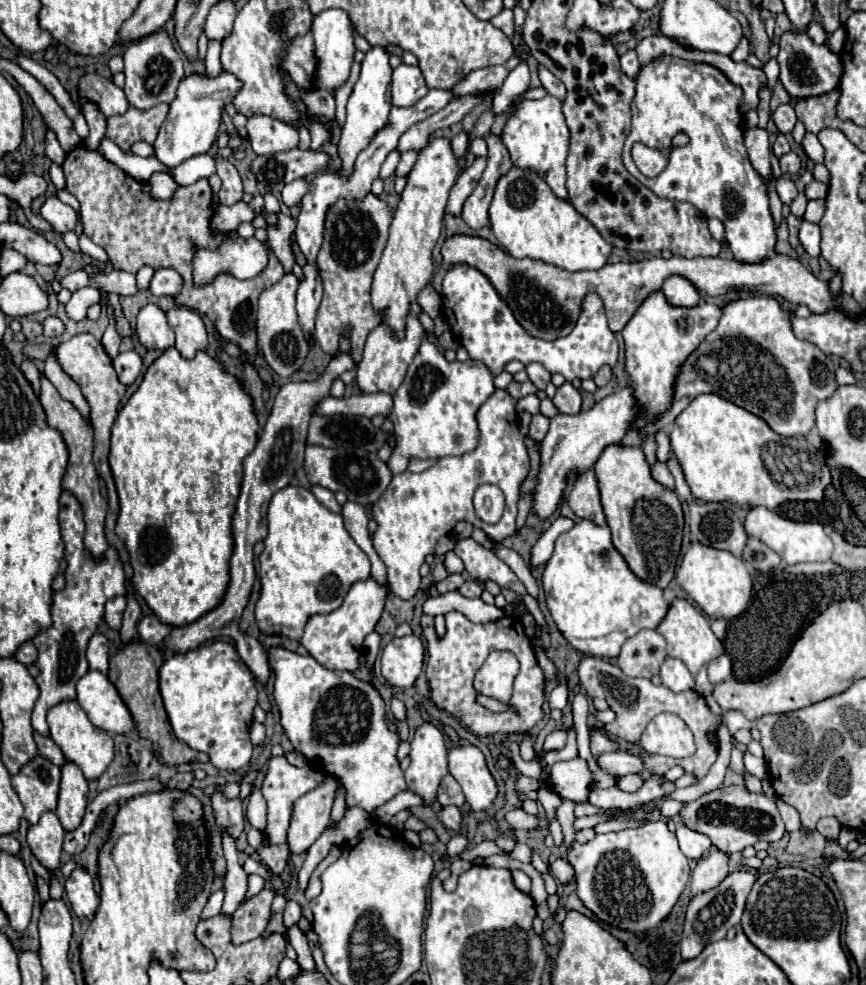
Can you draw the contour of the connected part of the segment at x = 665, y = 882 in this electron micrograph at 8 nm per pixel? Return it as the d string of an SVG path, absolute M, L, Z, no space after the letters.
M650 820L638 828L598 834L586 844L572 842L568 862L576 872L578 898L606 924L632 932L656 928L672 912L690 880L688 858L682 854L676 834L668 830L666 820Z

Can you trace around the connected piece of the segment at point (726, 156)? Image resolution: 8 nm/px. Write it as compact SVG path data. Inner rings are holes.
M658 56L646 66L642 66L636 76L636 96L630 106L632 132L624 144L622 158L628 172L660 198L684 200L694 204L706 216L720 218L726 226L726 242L736 260L760 262L768 258L770 252L774 250L776 228L768 208L768 194L764 192L764 180L756 176L756 170L748 160L748 152L744 146L744 116L740 114L740 106L742 106L742 88L732 84L726 78L726 74L716 66L704 62L680 60L674 56ZM680 132L684 132L690 138L690 142L686 146L672 150L672 138ZM634 142L642 142L656 150L668 150L668 166L664 168L662 174L658 174L656 178L646 178L644 174L640 174L640 170L636 168L630 156Z

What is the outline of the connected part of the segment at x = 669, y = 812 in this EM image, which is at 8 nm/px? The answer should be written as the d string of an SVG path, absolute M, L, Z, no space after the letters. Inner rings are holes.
M666 800L664 806L662 806L662 816L666 816L666 818L676 818L676 814L678 814L684 806L686 806L684 802L678 802L678 800Z

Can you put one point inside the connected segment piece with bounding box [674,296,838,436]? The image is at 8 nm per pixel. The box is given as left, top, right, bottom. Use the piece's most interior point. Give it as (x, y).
(752, 357)

